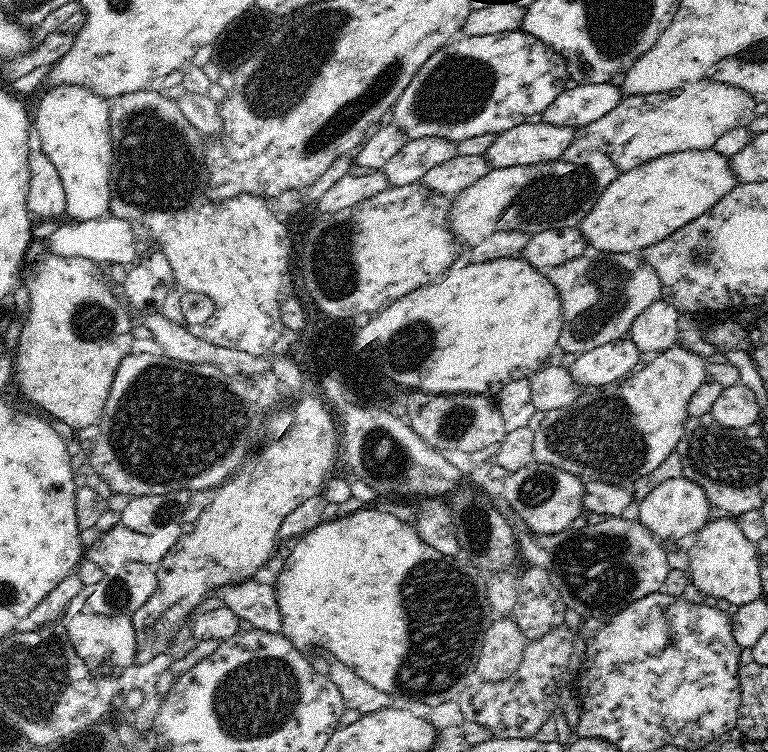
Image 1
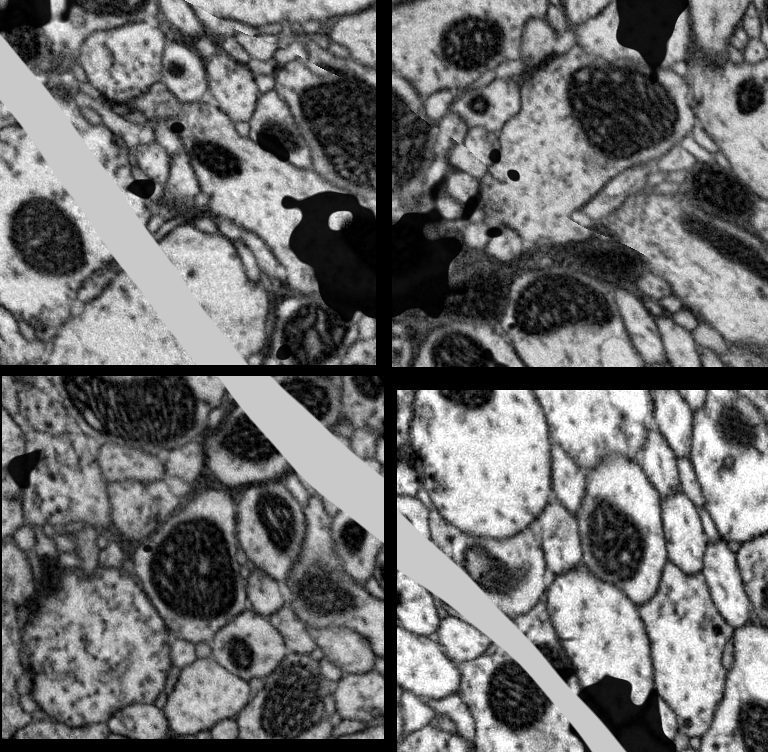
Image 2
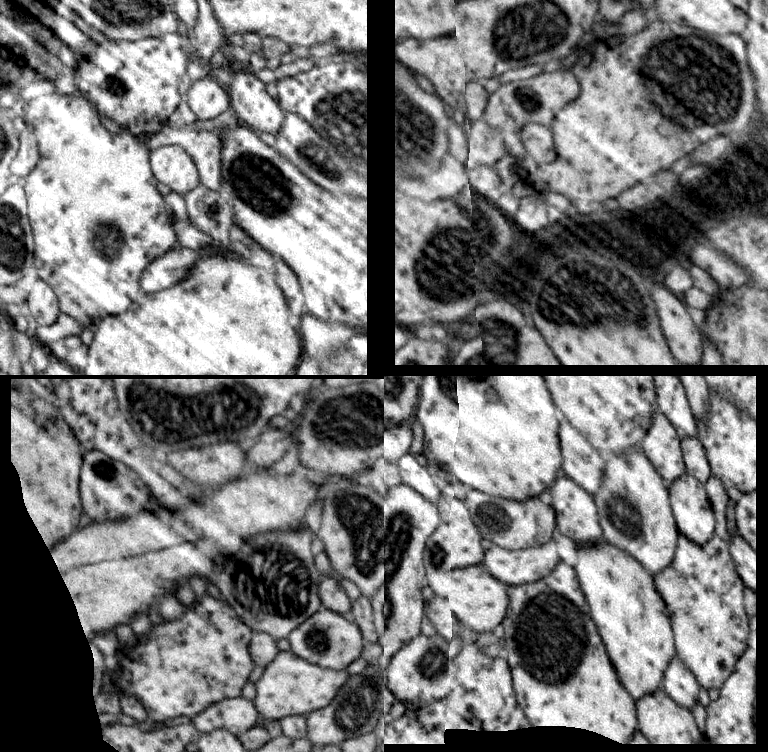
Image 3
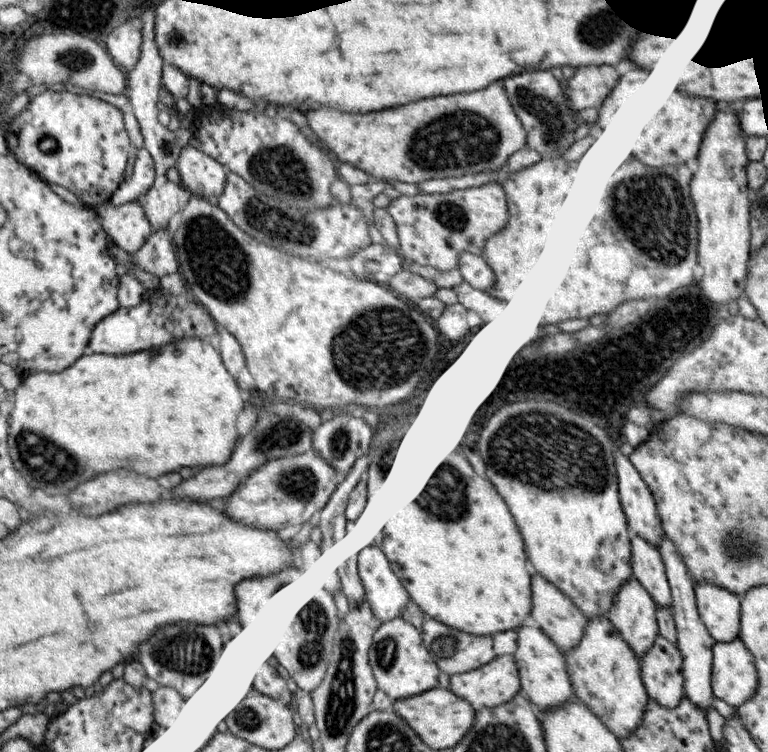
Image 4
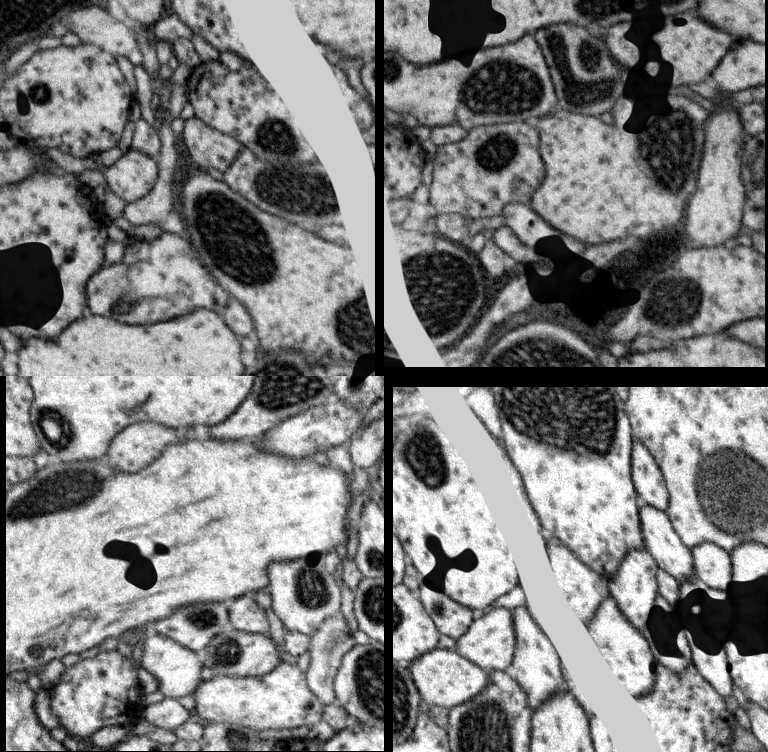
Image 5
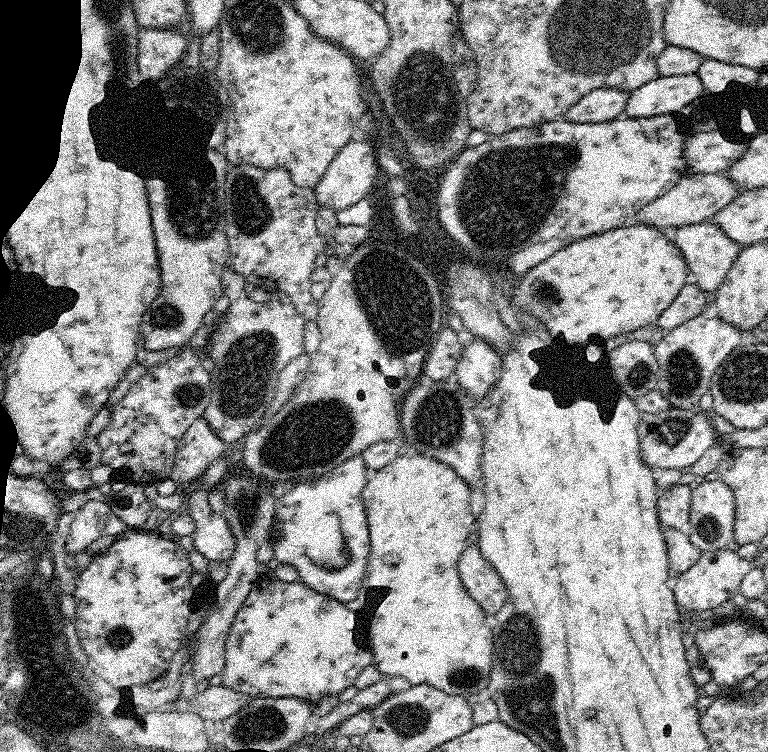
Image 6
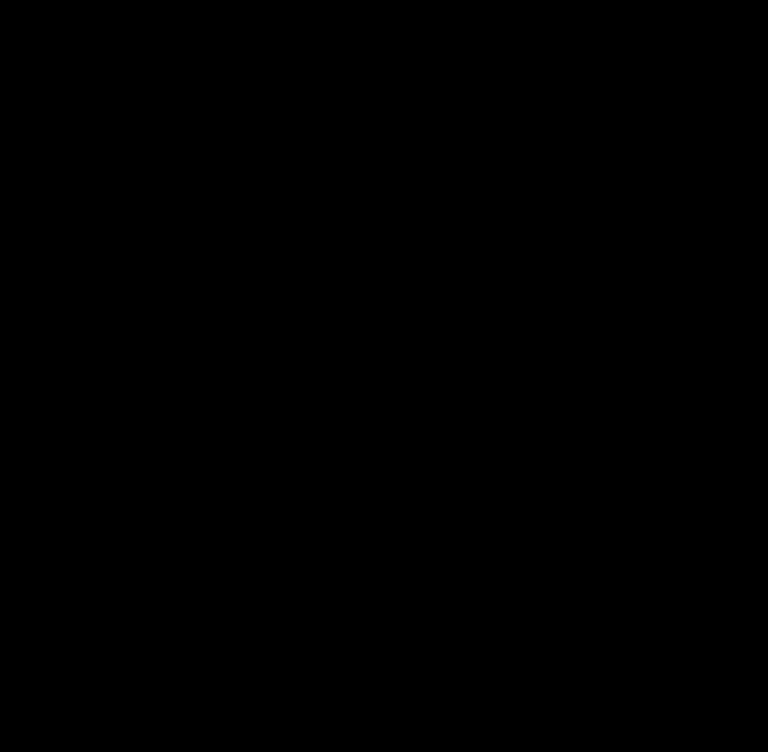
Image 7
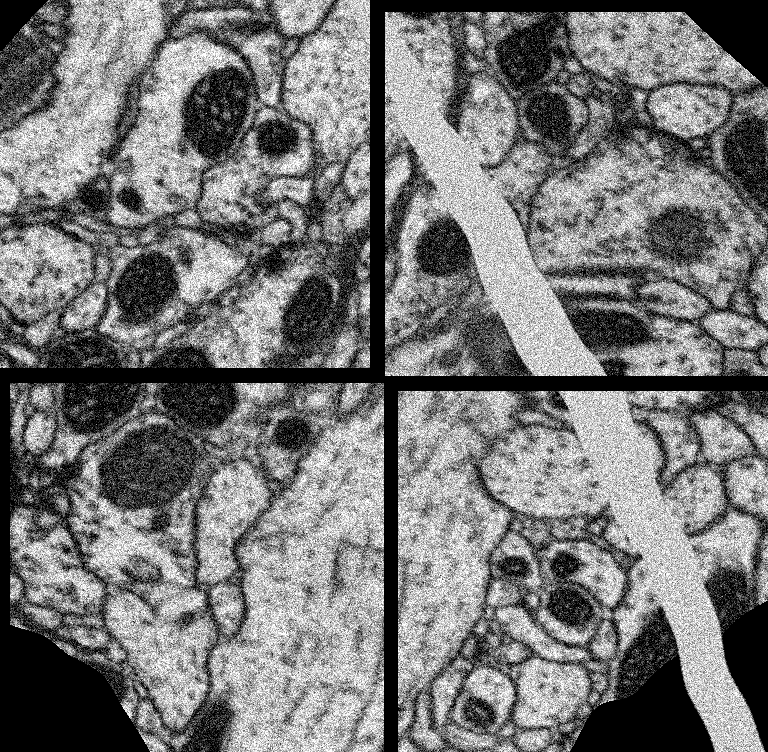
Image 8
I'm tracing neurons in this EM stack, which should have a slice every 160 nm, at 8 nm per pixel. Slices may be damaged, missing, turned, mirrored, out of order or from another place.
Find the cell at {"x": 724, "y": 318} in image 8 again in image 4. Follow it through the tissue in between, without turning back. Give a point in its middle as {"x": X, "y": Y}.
{"x": 646, "y": 565}

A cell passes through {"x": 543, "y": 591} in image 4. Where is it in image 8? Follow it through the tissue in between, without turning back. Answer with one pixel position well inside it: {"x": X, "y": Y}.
{"x": 721, "y": 442}

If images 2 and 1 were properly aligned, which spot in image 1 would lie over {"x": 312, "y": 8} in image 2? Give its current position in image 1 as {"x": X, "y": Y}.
{"x": 54, "y": 448}

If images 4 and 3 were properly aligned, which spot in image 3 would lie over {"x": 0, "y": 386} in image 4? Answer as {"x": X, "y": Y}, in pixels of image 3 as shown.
{"x": 70, "y": 335}

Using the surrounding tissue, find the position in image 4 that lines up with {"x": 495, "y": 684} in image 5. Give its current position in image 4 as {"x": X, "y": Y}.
{"x": 509, "y": 722}

